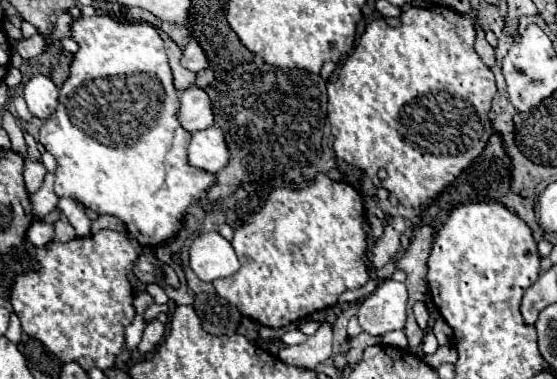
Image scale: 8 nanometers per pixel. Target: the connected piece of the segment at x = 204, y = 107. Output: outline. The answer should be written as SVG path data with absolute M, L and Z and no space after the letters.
M187 88L179 92L179 110L177 120L187 132L205 130L213 126L213 112L209 96L201 88Z

